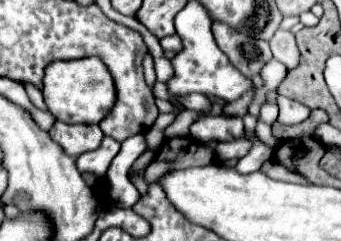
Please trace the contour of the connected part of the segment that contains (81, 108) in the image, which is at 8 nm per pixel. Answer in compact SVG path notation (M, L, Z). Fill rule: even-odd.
M84 57L76 61L54 61L45 69L43 98L56 120L64 123L100 123L116 103L116 87L108 67L98 57Z

